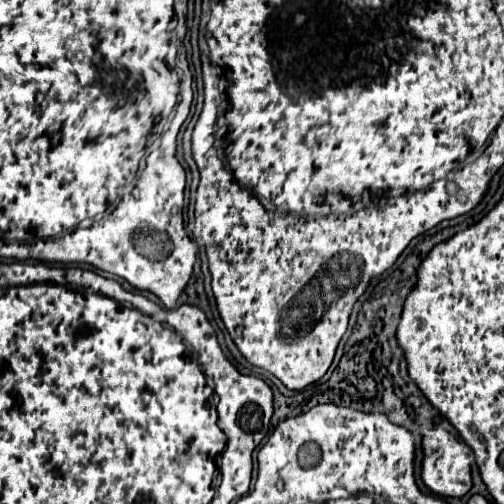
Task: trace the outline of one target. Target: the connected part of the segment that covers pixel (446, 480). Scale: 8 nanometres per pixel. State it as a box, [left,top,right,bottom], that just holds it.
[422,428,472,498]

